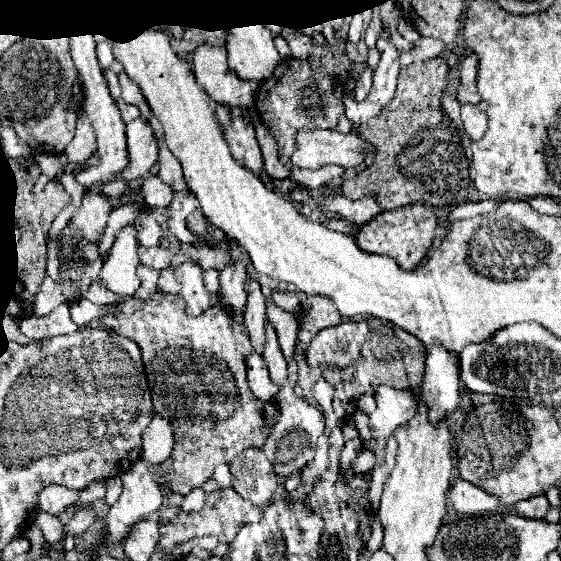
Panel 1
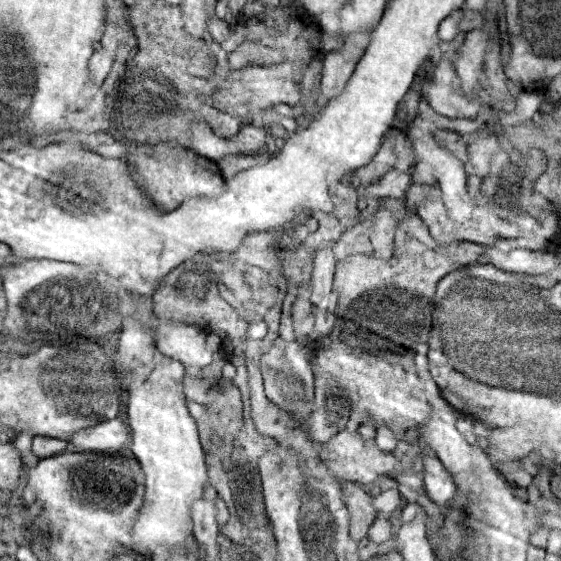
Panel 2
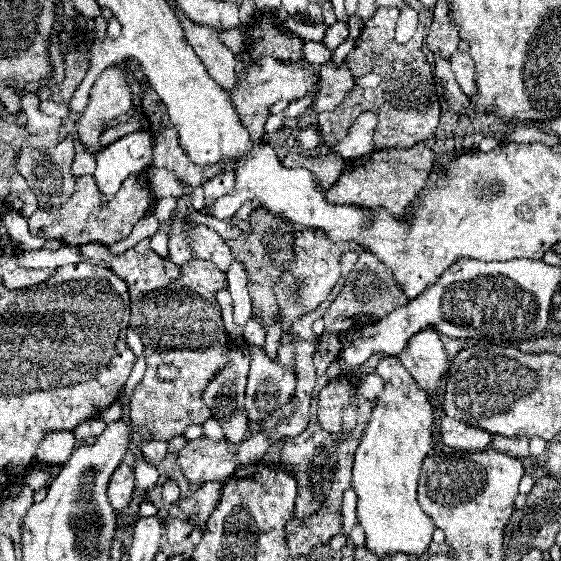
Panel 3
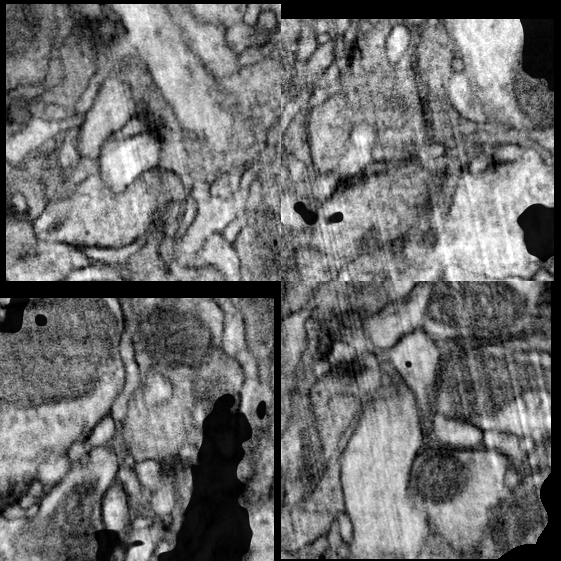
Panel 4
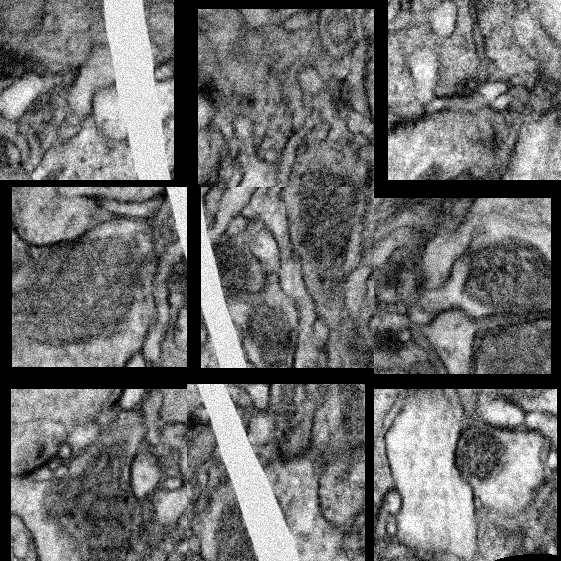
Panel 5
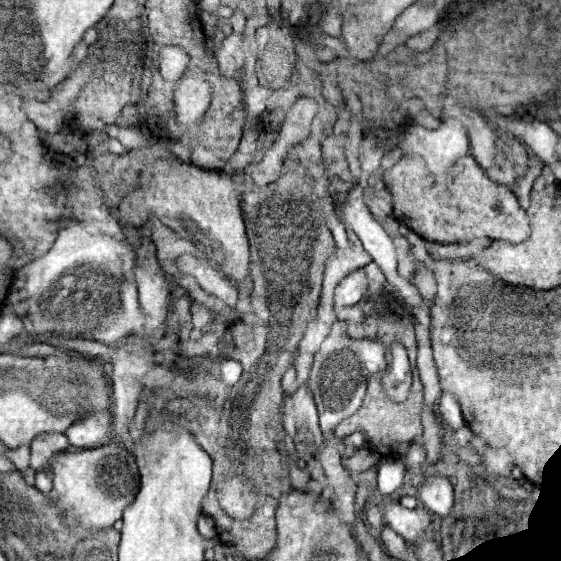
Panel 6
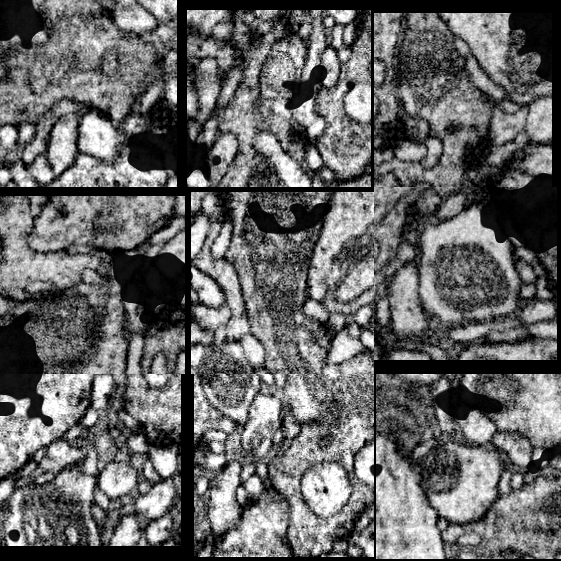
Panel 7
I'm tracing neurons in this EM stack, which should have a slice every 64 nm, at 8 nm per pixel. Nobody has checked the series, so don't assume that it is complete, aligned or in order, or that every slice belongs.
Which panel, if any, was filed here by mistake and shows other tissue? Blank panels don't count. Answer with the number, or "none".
none

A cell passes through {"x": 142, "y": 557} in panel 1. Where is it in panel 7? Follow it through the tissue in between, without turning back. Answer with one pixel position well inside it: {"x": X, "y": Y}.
{"x": 117, "y": 479}

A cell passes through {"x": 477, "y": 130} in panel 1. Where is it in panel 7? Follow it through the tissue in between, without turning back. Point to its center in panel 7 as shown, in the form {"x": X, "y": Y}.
{"x": 503, "y": 128}

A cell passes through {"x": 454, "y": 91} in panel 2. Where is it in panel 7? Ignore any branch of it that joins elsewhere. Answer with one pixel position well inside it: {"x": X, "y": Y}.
{"x": 62, "y": 150}

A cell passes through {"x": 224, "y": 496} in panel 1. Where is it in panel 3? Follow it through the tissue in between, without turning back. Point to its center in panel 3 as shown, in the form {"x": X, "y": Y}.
{"x": 203, "y": 461}

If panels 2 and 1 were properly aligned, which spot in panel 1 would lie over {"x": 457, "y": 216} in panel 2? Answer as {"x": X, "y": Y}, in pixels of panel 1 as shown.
{"x": 121, "y": 279}

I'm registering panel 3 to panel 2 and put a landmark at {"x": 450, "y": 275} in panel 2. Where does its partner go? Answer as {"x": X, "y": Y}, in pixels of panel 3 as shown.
{"x": 110, "y": 275}

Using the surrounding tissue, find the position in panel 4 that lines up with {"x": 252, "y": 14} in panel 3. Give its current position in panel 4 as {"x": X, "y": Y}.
{"x": 257, "y": 17}

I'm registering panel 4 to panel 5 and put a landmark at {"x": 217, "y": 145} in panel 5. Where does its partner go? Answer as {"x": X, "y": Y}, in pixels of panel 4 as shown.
{"x": 169, "y": 181}

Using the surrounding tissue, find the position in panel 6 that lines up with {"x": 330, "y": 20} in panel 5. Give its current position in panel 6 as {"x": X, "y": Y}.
{"x": 282, "y": 51}

